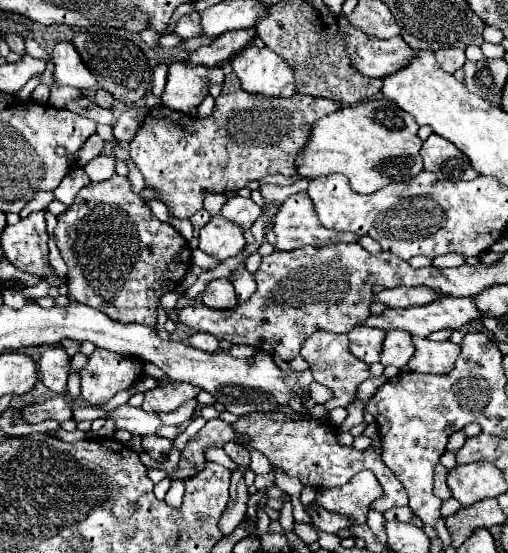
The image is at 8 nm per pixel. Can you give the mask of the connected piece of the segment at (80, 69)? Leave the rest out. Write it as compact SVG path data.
M60 41L54 45L52 51L54 61L54 83L56 85L70 85L76 89L94 89L96 77L84 67L80 55L76 53L70 41Z

